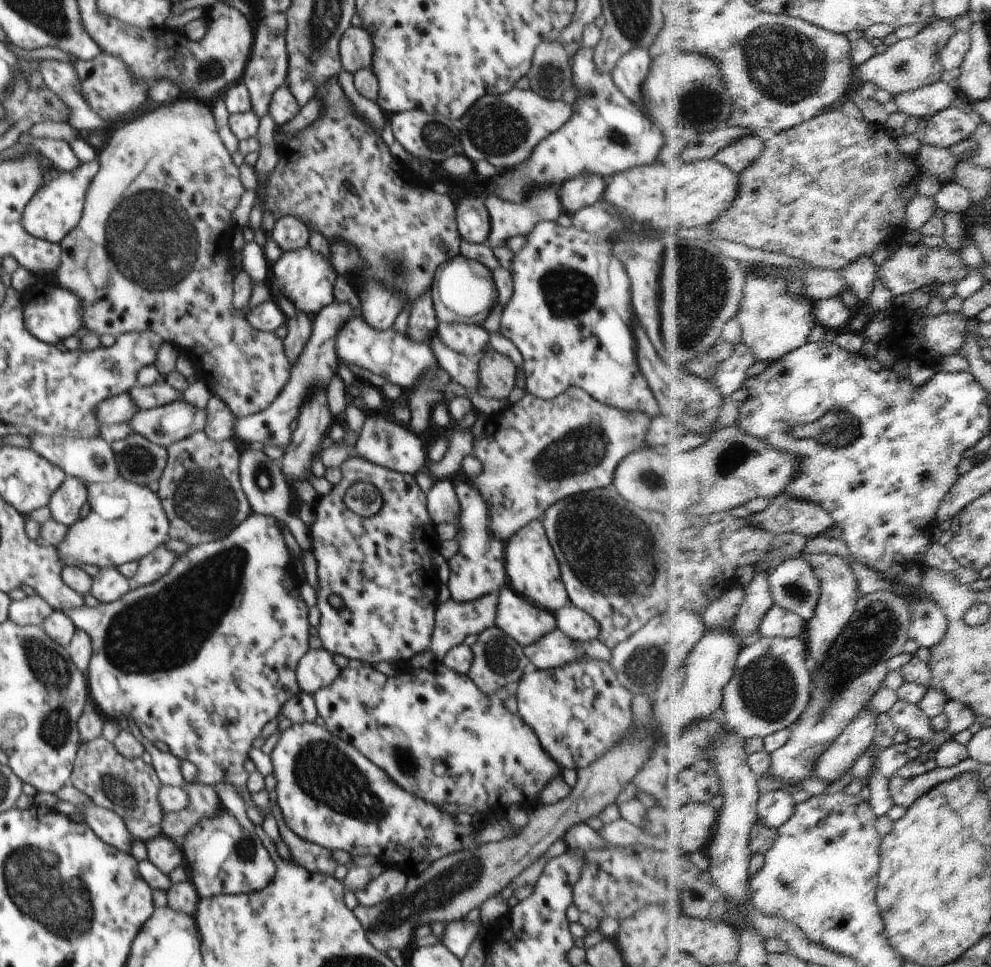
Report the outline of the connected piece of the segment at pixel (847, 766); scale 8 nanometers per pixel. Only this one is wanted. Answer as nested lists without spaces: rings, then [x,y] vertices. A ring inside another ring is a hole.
[[[864,709],[836,744],[817,762],[814,777],[834,784],[846,774],[852,774],[858,759],[874,746],[878,732],[878,726],[875,726],[878,715]]]

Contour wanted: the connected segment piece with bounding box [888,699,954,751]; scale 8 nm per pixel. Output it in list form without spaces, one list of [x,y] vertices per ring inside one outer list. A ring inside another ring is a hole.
[[[899,699],[888,713],[900,731],[905,730],[911,738],[919,738],[924,744],[930,744],[934,751],[949,740],[954,740],[949,730],[938,733],[932,728],[930,715],[919,704]]]

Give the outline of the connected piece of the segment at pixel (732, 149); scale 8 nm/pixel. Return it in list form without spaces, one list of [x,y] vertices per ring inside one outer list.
[[[756,134],[748,135],[719,152],[715,158],[718,159],[718,162],[724,163],[730,166],[732,170],[743,174],[749,166],[752,166],[765,154],[766,143]]]

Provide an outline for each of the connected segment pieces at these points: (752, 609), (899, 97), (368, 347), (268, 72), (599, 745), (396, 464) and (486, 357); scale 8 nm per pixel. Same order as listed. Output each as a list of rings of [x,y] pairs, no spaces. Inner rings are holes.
[[[757,572],[746,588],[746,599],[732,623],[733,633],[741,640],[741,646],[748,648],[762,639],[761,626],[770,609],[776,604],[771,593],[771,577]]]
[[[944,80],[914,89],[905,93],[898,93],[893,98],[897,112],[902,111],[910,116],[931,119],[958,98],[953,83]]]
[[[361,315],[350,317],[338,331],[335,338],[336,354],[340,362],[351,362],[384,377],[403,390],[412,389],[422,373],[439,368],[435,352],[428,343],[412,340],[407,334],[396,333],[391,328],[385,331],[374,330]]]
[[[285,13],[265,14],[257,27],[253,48],[242,82],[246,85],[251,96],[251,110],[259,118],[269,114],[269,104],[272,93],[282,85],[287,83],[289,60],[287,53],[287,18]]]
[[[590,657],[551,669],[530,668],[522,675],[516,688],[517,714],[536,733],[543,749],[561,769],[577,771],[611,751],[631,728],[633,694],[617,680],[614,669],[607,663]]]
[[[380,414],[367,416],[354,446],[354,453],[375,465],[412,476],[416,475],[418,470],[424,466],[427,455],[420,437],[412,432],[406,424],[387,420]]]
[[[493,348],[486,350],[477,361],[479,387],[476,391],[486,398],[507,399],[516,386],[514,362]]]

